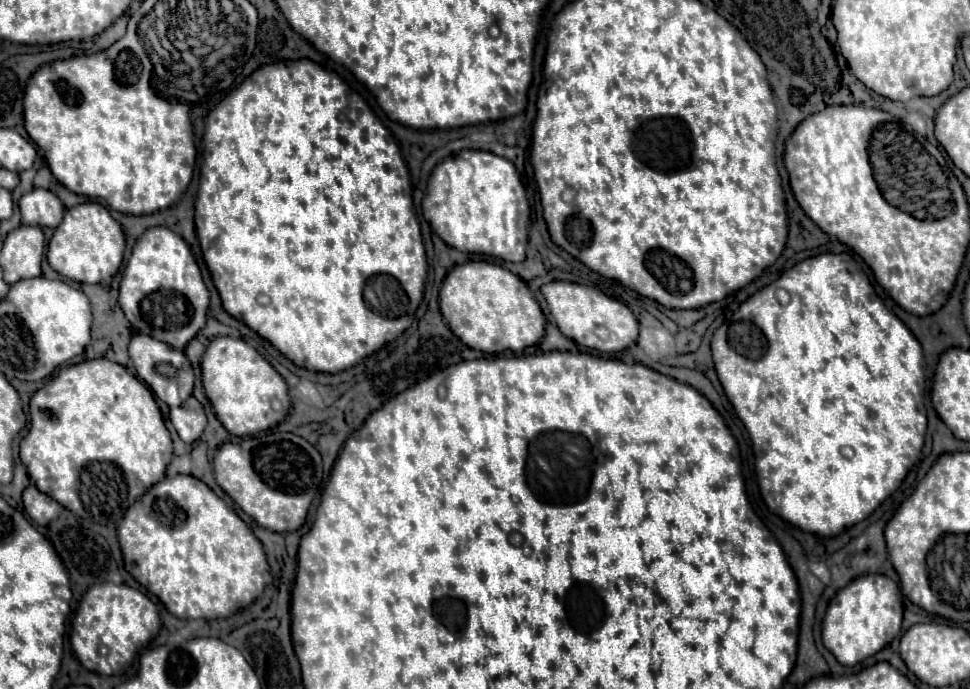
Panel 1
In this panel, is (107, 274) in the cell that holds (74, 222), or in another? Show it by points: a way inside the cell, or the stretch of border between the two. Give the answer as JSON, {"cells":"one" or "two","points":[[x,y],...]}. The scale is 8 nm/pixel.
{"cells":"one","points":[[88,240]]}

